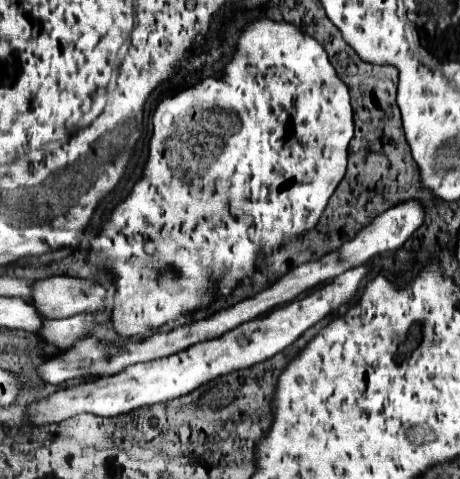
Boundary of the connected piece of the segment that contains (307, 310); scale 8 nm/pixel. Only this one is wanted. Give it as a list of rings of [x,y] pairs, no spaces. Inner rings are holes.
[[[366,264],[350,268],[348,272],[336,276],[332,282],[310,292],[308,296],[304,296],[300,300],[292,300],[286,306],[278,306],[278,308],[270,310],[266,316],[244,322],[238,328],[222,334],[220,338],[194,344],[184,352],[166,356],[162,360],[146,362],[146,364],[134,364],[114,376],[102,376],[96,382],[64,388],[64,390],[52,394],[50,398],[32,404],[32,412],[28,414],[28,422],[32,426],[50,426],[50,424],[60,424],[76,414],[82,414],[82,412],[92,412],[98,416],[118,416],[118,414],[134,410],[138,406],[178,398],[182,394],[192,392],[194,388],[198,388],[206,380],[212,380],[216,376],[264,362],[264,360],[272,358],[274,354],[282,352],[284,348],[288,348],[292,342],[296,342],[308,328],[318,324],[326,316],[338,312],[340,308],[348,306],[354,300],[358,288],[360,288],[360,282],[370,274],[370,270],[372,268]]]

